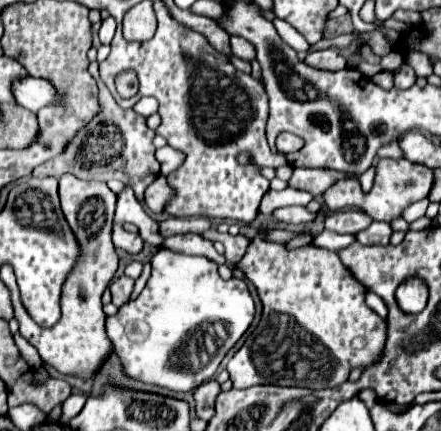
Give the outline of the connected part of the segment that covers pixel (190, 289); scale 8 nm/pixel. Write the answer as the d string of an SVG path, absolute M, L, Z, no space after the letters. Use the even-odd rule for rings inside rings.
M161 247L151 257L151 265L151 277L141 295L125 303L115 317L107 317L107 335L113 341L115 353L123 359L125 373L173 391L191 391L215 375L227 351L249 329L255 319L255 301L243 279L221 279L217 263L205 257L191 257Z

